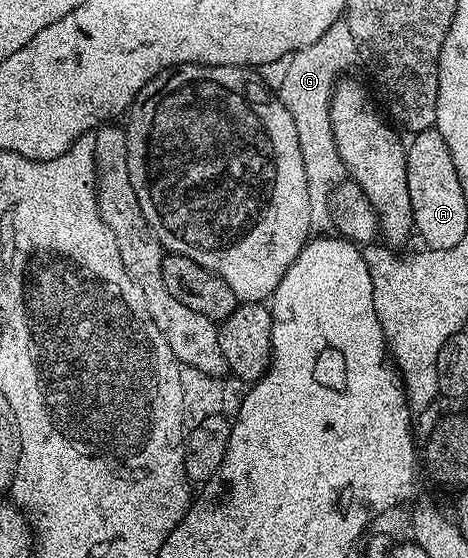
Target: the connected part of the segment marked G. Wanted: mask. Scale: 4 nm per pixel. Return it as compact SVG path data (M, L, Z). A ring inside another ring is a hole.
M344 19L333 23L320 40L293 53L290 70L282 87L276 91L281 103L288 109L296 125L300 141L301 159L304 161L305 179L308 181L309 225L311 234L327 236L333 230L330 213L330 194L345 180L343 159L336 149L330 121L330 101L338 80L354 63L357 64L358 46Z

